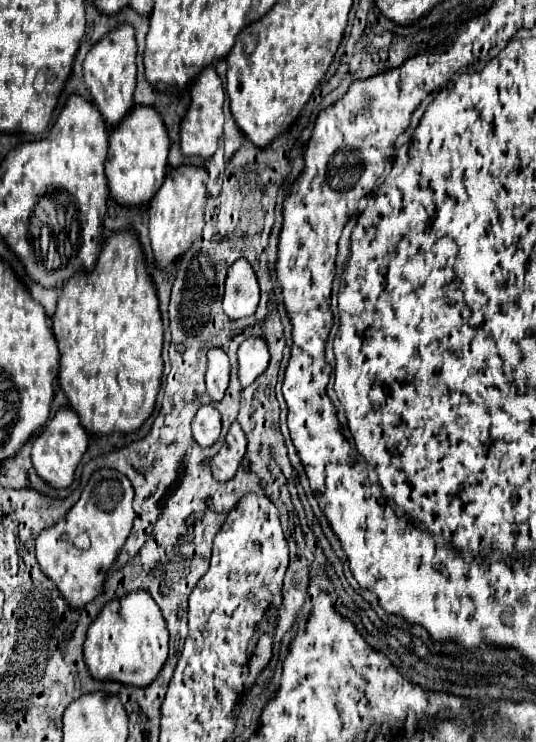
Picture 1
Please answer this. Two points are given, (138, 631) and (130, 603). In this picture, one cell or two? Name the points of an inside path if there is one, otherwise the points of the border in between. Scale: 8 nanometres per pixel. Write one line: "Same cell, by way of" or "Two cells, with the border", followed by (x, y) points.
Same cell, by way of (133, 617)

